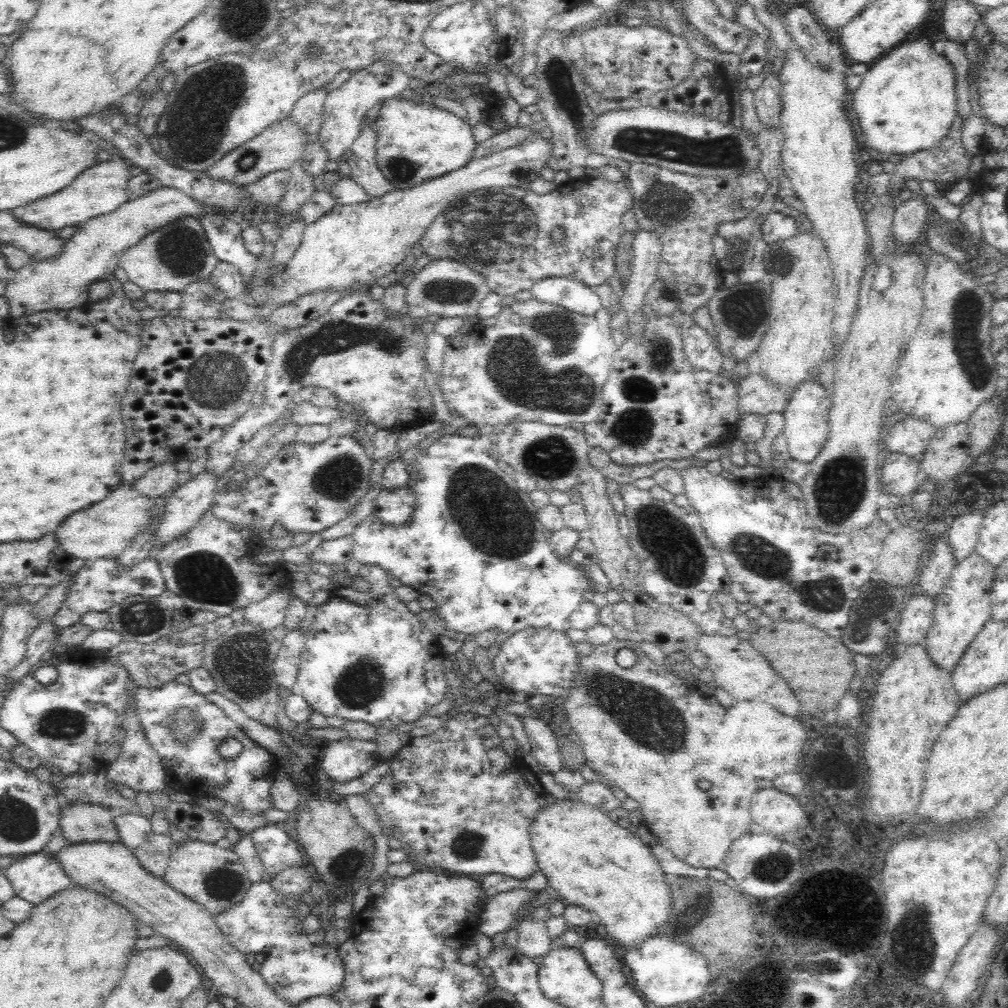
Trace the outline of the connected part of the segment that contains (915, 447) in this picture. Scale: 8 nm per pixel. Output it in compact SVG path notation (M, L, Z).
M910 416L885 430L881 444L886 453L918 457L926 450L935 431L931 424Z

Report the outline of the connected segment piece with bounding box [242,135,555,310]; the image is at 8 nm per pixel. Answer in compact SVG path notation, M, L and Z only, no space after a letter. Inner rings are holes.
M532 135L512 148L506 148L506 150L485 158L469 161L458 170L428 179L414 188L394 190L380 196L380 198L370 199L360 204L341 205L334 203L334 206L329 208L326 214L304 229L300 246L297 248L294 258L286 264L288 265L286 272L273 272L271 257L258 258L256 274L249 282L245 282L246 292L242 298L246 300L247 304L269 307L273 310L282 304L290 304L292 300L300 298L301 294L325 288L341 291L342 289L350 289L355 284L382 278L390 271L394 271L394 267L401 263L406 255L411 254L412 248L418 245L430 224L442 214L446 206L453 203L452 200L460 200L462 196L476 193L484 188L500 190L508 186L527 187L530 182L534 182L537 177L541 176L542 171L547 168L546 163L554 156L552 138Z

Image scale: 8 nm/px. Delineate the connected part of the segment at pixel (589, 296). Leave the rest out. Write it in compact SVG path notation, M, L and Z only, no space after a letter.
M566 277L544 278L531 287L532 297L542 303L558 306L582 316L594 316L602 309L601 300L579 280Z

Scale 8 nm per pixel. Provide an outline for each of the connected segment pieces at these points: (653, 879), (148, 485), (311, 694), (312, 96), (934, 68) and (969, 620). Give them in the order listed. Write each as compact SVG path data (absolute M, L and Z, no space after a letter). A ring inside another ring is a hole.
M554 799L554 802L542 805L535 812L534 820L531 820L529 826L529 839L532 850L534 851L536 867L540 872L544 873L547 885L551 886L552 890L556 890L560 899L562 899L566 905L580 906L580 908L588 910L588 912L594 915L599 914L602 926L606 926L608 932L610 932L616 940L620 940L620 942L624 942L624 944L628 944L628 946L640 944L646 936L650 936L654 930L658 930L658 928L666 922L666 918L668 918L668 914L671 912L671 896L669 886L665 882L665 873L662 872L662 869L658 866L658 861L650 856L650 850L648 850L634 834L630 834L628 830L624 830L624 828L620 828L620 826L614 824L612 820L608 820L607 813L603 813L598 807L583 803L578 799Z
M166 460L155 464L133 484L142 496L160 498L165 492L176 489L179 475L177 465Z
M364 565L359 576L370 582L369 592L360 592L352 587L332 587L328 600L316 607L302 652L296 688L311 710L324 718L336 716L345 722L367 722L394 729L402 722L414 722L424 710L444 699L446 654L428 625L420 623L405 603L393 594L393 588L388 583L391 577L386 571Z
M326 88L306 94L294 104L289 116L302 129L312 134L318 134L323 122L323 106L327 94Z
M926 38L900 44L873 62L863 79L847 104L856 112L860 136L870 149L883 155L908 156L932 149L946 136L957 115L955 73L946 58L934 52L932 43Z
M972 554L957 564L942 592L934 602L934 624L929 628L925 639L928 660L940 670L950 672L960 662L960 658L977 634L990 618L990 595L992 592L994 568Z

